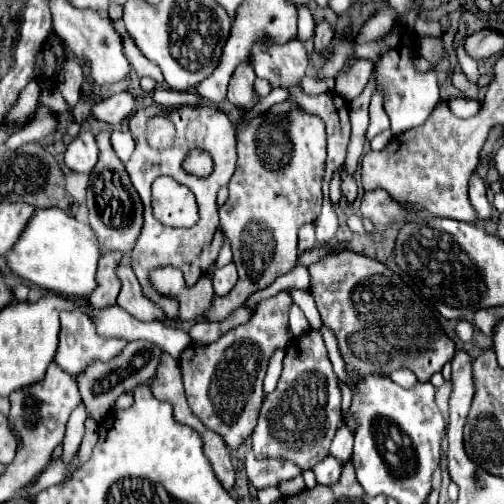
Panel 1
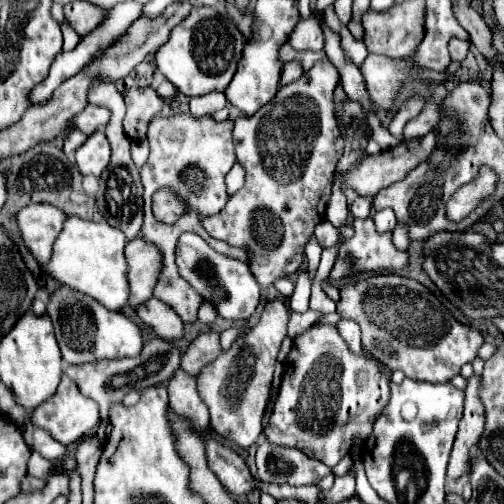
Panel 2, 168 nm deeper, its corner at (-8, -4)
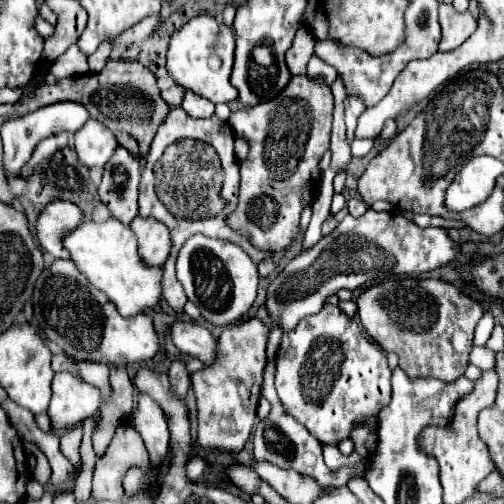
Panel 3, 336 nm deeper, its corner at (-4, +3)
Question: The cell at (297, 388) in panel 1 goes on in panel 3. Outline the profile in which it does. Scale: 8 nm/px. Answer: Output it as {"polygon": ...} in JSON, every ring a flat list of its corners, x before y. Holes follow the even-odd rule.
{"polygon":[[324,305,324,309,322,309,320,313,306,317,304,321,300,321,300,325,298,325,294,331,284,333,282,343,280,343,280,349,278,349,278,355,276,355,276,391,278,391,278,397,280,397,280,401,282,401,284,411,286,411,288,415,292,415,298,423,302,423,302,425,312,433,312,437,316,437,322,445,338,445,342,439,348,439,348,437,350,437,350,433,352,433,352,429,354,429,356,425,360,425,360,423,376,417,378,411,380,411,384,405,388,405,388,401,390,401,390,369,388,369,388,363,386,363,386,355,384,355,380,349,376,349,376,347,364,337,364,333,362,333,360,327,356,325,356,321,348,319,336,305]]}

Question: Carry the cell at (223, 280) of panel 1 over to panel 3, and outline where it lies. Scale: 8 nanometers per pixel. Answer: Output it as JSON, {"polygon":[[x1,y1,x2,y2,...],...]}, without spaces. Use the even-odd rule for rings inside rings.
{"polygon":[[192,235,176,257,176,275,188,299,200,309,202,317,214,325,230,325,248,313,256,299,258,269,252,259,234,243]]}

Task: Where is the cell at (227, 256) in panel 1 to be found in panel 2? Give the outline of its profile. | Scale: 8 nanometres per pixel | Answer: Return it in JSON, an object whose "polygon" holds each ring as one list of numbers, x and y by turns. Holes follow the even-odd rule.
{"polygon":[[204,301,198,310,198,321,203,324,210,324,217,317,218,314,216,308,214,308,214,304]]}

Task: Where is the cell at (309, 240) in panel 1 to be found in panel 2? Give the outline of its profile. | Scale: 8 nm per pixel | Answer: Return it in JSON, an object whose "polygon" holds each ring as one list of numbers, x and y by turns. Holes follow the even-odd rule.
{"polygon":[[322,220,322,222,316,226,314,236,318,238,318,242,320,242,322,248,332,248,332,246,336,246,338,240,340,240,338,228,334,228,332,224,328,224,328,220]]}

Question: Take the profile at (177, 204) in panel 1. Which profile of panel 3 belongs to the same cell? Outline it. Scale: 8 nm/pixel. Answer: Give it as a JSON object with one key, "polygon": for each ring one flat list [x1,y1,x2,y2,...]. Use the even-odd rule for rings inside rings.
{"polygon":[[308,75,294,77,290,83,270,101,258,103,250,109,240,109,230,115,228,123,232,131,246,139,250,145,248,157,240,163,240,193,238,193,238,205,236,209,226,217,226,223,230,229,248,235,252,245,256,249,262,249,266,253,284,251,290,247,290,243,298,237,298,225,300,225,300,213,306,205,316,201,316,193,320,189,320,159,330,149,330,129,332,129,332,109,334,99,330,87,320,79,312,79]]}

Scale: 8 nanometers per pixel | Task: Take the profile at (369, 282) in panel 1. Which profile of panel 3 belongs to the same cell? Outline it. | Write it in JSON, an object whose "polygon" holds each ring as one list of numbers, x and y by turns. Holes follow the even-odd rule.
{"polygon":[[386,279,366,287,358,297,358,317,368,335,386,351,400,357,408,377,456,381,464,375,474,329,484,315,480,303,440,279]]}

